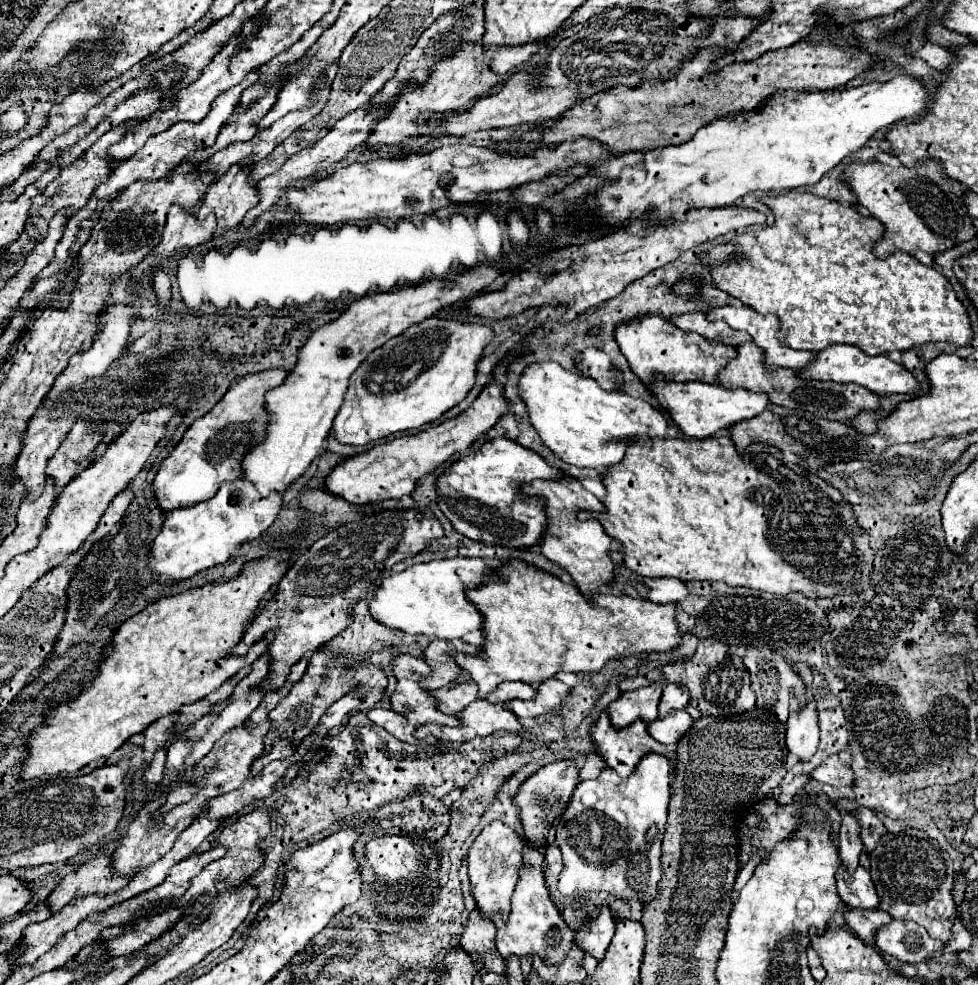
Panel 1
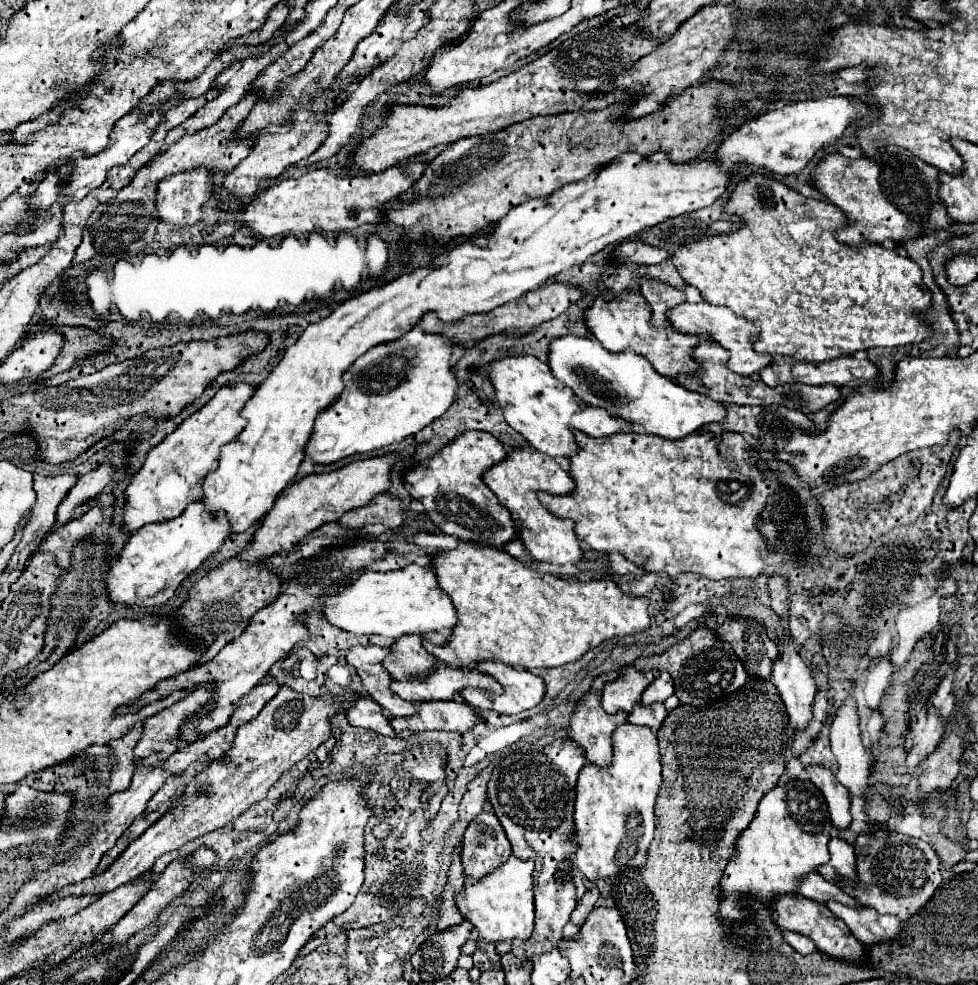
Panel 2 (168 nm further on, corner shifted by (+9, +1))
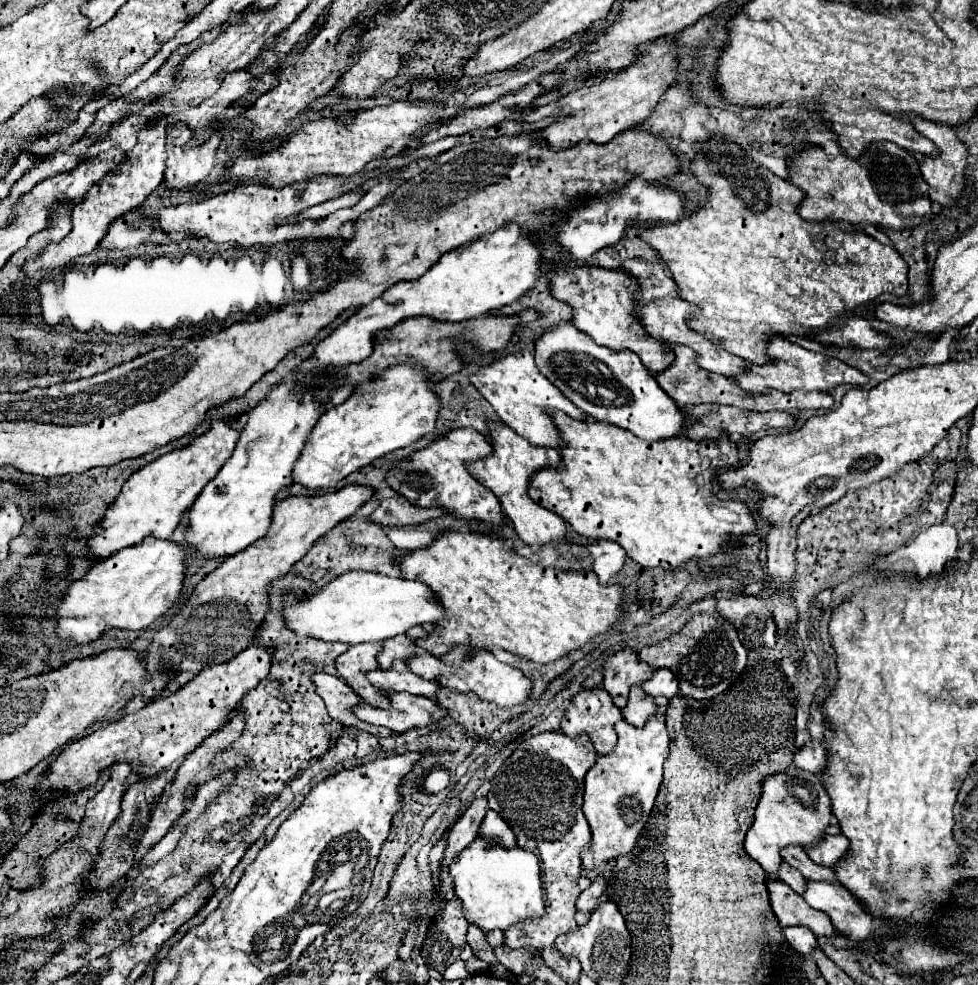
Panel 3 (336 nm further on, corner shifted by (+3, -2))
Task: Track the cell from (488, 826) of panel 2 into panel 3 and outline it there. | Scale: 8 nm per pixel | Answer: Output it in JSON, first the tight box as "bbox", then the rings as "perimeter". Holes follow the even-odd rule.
{"bbox":[479,810,517,848],"perimeter":[[[493,810],[487,812],[487,816],[483,818],[481,822],[481,828],[479,828],[479,836],[491,840],[491,842],[499,842],[501,846],[509,846],[509,848],[515,848],[517,842],[515,842],[515,834],[511,832],[511,828],[505,824],[505,820],[501,820],[501,816]]]}

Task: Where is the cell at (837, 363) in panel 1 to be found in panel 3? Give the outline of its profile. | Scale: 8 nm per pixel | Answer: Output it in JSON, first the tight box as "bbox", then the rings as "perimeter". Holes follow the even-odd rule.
{"bbox":[733,338,869,392],"perimeter":[[[773,338],[773,342],[769,342],[767,354],[775,360],[771,364],[765,366],[751,366],[749,372],[739,374],[737,378],[733,378],[743,390],[747,392],[763,392],[765,388],[775,388],[781,392],[793,392],[793,390],[821,390],[821,392],[831,392],[841,384],[853,384],[853,386],[863,386],[869,382],[869,376],[863,374],[861,370],[841,362],[839,358],[827,356],[823,352],[811,352],[803,346],[797,346],[789,340],[781,340],[781,338]]]}

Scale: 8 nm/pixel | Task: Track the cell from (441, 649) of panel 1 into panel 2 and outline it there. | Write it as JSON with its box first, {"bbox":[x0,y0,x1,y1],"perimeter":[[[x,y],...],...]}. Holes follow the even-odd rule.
{"bbox":[383,635,435,679],"perimeter":[[[403,635],[389,647],[391,653],[383,661],[383,667],[393,679],[423,677],[435,665],[435,657],[423,649],[421,641],[421,635]]]}

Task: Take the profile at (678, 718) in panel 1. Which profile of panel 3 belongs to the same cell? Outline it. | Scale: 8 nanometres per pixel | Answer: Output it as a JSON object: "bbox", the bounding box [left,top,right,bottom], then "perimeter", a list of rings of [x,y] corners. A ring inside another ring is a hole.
{"bbox":[623,686,659,728],"perimeter":[[[633,686],[629,692],[629,702],[623,710],[623,718],[633,726],[643,728],[651,716],[659,716],[655,700],[649,698],[649,694],[645,694],[639,686]]]}

